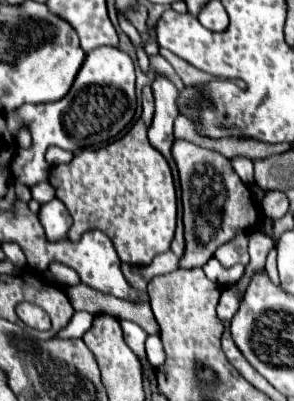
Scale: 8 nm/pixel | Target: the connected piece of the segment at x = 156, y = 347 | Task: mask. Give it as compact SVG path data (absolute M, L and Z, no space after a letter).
M150 335L145 341L147 359L152 367L160 367L166 360L166 354L159 335Z

